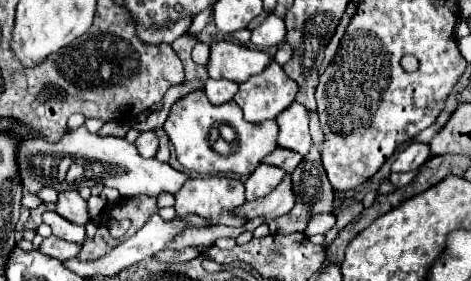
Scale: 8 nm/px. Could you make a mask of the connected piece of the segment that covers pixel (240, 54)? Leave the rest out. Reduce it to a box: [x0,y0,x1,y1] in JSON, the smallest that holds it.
[207,41,271,83]

